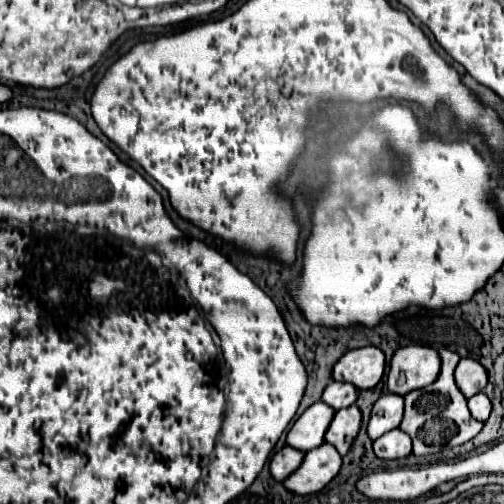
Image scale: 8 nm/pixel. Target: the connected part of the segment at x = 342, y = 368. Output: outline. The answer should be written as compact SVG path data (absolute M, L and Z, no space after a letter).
M364 346L346 352L332 368L332 378L350 382L358 390L374 388L384 374L384 352L376 346Z

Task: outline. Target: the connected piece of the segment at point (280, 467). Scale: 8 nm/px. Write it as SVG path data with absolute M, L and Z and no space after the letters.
M284 446L282 450L278 450L270 460L272 478L276 478L278 482L284 482L300 466L302 456L304 454L300 454L300 450L294 450L290 446Z

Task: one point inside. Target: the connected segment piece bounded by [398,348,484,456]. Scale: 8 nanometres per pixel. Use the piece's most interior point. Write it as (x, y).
(436, 418)

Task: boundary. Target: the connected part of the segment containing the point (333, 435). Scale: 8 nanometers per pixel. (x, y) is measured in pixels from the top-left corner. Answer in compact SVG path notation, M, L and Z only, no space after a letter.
M348 406L348 408L336 410L334 418L326 430L324 440L328 444L332 444L342 456L346 456L346 452L350 450L358 430L360 430L360 422L362 422L362 414L360 414L358 406Z

